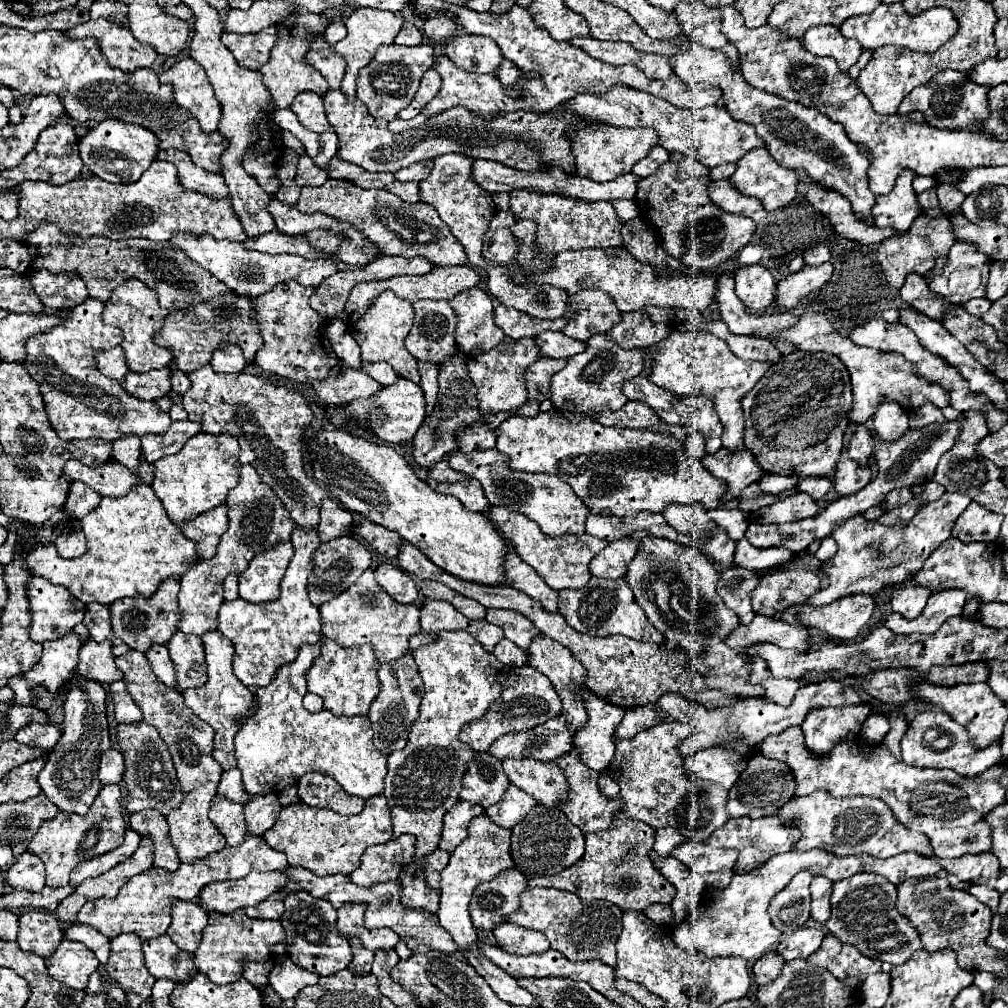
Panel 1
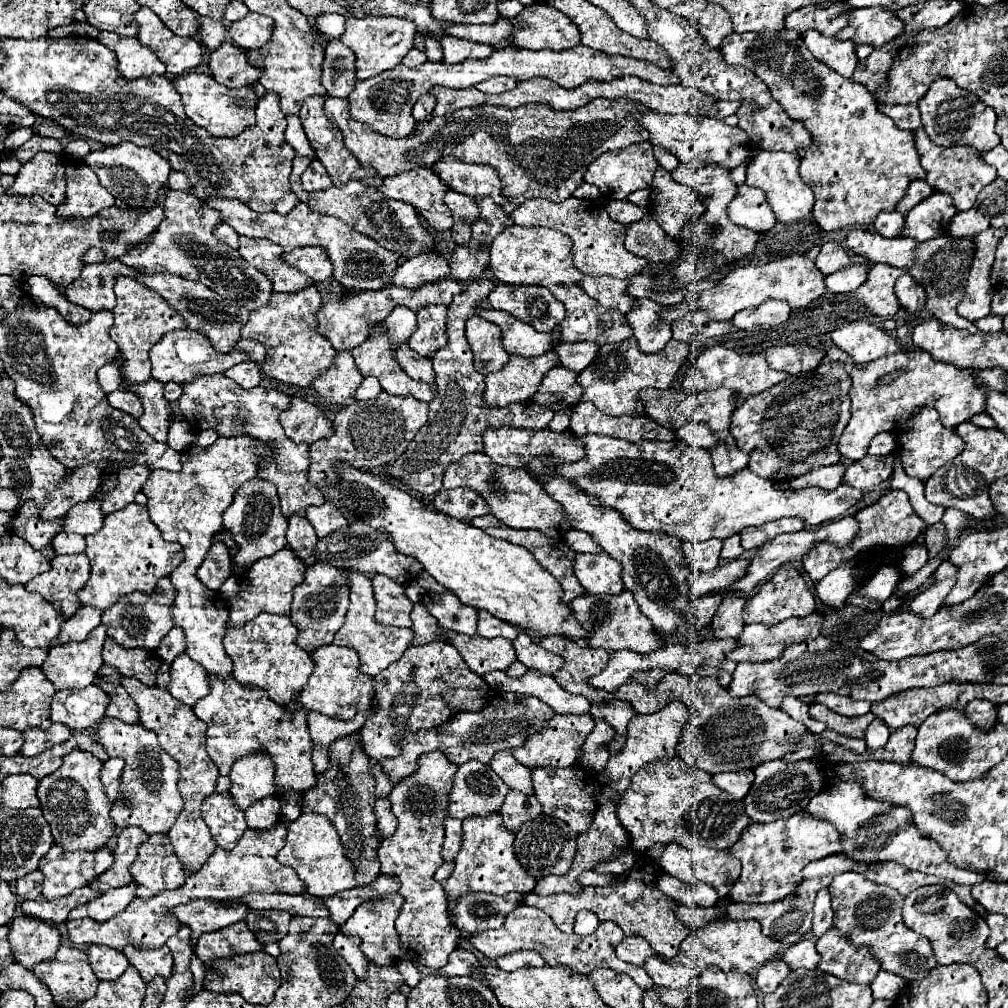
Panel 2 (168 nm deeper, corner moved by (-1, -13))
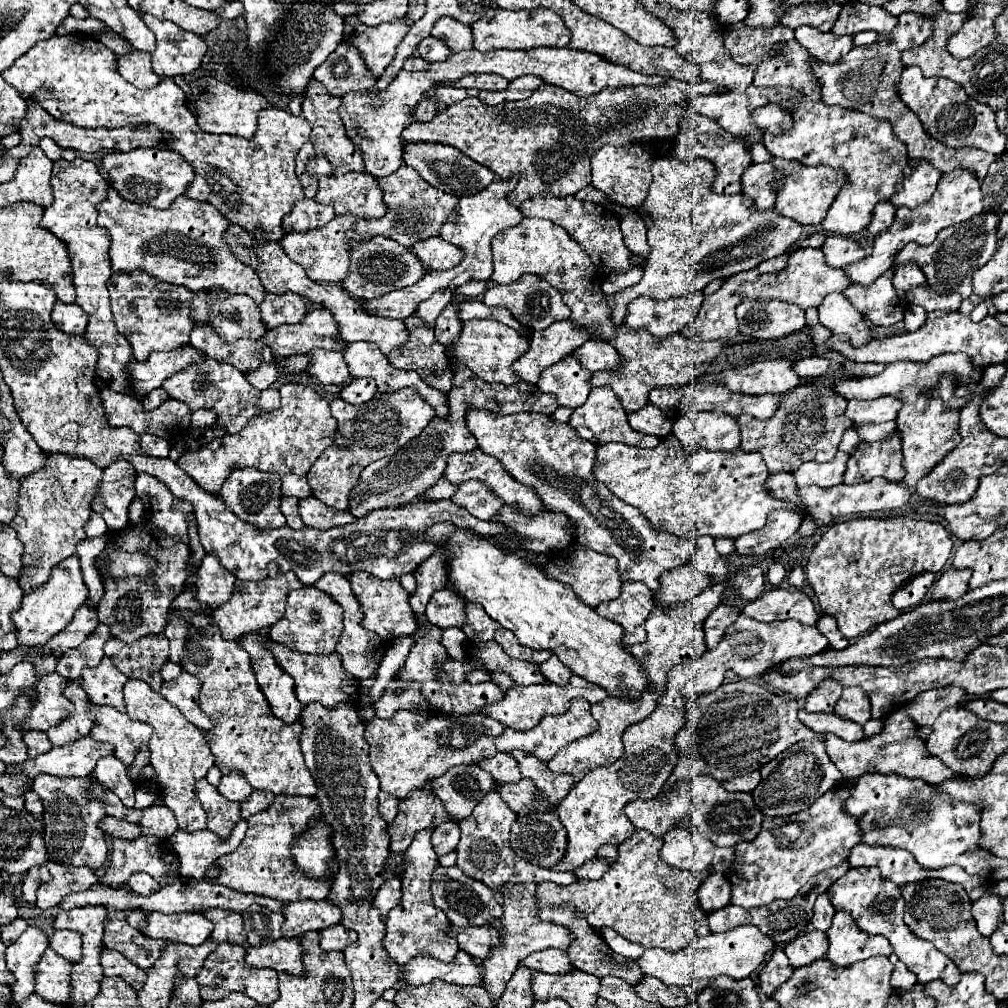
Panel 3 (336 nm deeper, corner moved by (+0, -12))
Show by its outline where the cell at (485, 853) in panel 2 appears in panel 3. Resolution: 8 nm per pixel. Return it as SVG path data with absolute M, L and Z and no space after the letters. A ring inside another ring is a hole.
M494 785L494 789L490 789L490 793L486 793L486 797L474 807L472 815L462 819L462 823L458 823L462 837L460 843L456 847L458 853L458 861L456 865L468 875L474 877L482 883L490 883L492 891L500 891L504 883L526 883L526 881L534 881L534 883L542 883L542 881L552 881L558 885L570 885L576 883L576 875L574 873L558 873L552 869L542 869L538 865L530 865L528 861L522 861L522 857L514 855L514 851L510 849L510 827L516 821L516 813L502 801L498 787Z

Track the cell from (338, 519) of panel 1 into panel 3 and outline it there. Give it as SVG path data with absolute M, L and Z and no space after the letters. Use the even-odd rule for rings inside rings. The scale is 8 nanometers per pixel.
M306 497L300 501L300 517L306 527L314 527L322 531L330 527L342 527L354 521L354 517L348 511L334 511L316 497Z

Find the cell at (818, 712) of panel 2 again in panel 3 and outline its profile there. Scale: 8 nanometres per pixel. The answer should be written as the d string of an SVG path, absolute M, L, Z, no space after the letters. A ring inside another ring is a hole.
M828 677L824 683L818 685L818 689L814 689L806 697L804 709L810 713L812 711L814 713L832 713L840 695L842 695L842 685L838 681L834 681L832 677Z

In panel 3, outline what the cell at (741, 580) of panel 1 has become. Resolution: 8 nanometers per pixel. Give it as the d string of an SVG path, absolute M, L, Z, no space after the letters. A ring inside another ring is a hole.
M720 605L716 607L704 621L704 631L706 631L706 645L708 649L714 649L720 639L724 637L726 629L738 619L740 611L736 607L730 607L730 605Z

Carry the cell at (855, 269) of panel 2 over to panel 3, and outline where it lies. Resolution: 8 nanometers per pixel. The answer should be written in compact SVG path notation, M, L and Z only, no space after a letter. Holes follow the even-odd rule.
M954 169L952 173L942 175L936 193L930 197L930 201L926 201L926 205L918 205L918 209L900 207L896 211L896 217L894 217L894 223L890 225L890 229L884 229L882 233L876 235L872 255L862 259L860 263L848 265L846 273L854 283L870 285L884 271L892 269L894 253L898 253L898 249L902 249L906 243L916 241L918 245L930 245L944 227L950 227L950 225L962 223L966 219L972 219L974 215L980 215L982 211L984 211L984 207L982 207L980 181L974 179L974 173L970 173L968 169Z

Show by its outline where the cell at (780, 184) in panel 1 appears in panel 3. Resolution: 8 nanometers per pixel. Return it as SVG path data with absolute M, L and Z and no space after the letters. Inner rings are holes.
M774 157L770 163L778 169L776 173L786 173L786 179L782 181L782 187L776 197L776 209L784 217L790 217L802 225L820 225L830 205L834 203L834 197L840 193L842 185L846 185L846 173L842 173L842 169L822 167L822 165L806 167L796 161L784 161L778 157Z

